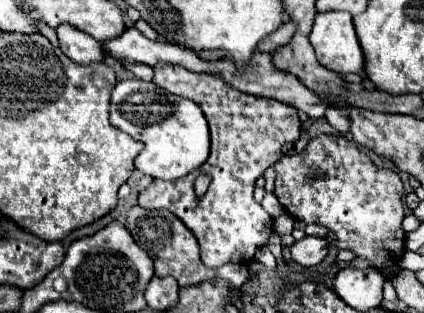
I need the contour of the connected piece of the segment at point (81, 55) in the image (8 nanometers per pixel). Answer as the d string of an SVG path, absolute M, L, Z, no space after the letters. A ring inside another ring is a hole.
M61 24L61 28L55 28L59 38L59 48L77 64L91 64L97 60L103 60L103 50L97 40L91 36L85 36L83 32L77 32L71 24Z

